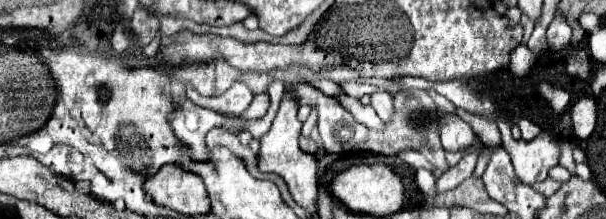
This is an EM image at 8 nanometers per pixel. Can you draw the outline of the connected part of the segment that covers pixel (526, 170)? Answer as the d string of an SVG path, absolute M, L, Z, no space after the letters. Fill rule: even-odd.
M501 113L497 127L503 137L503 147L511 155L515 175L523 185L533 185L547 179L547 171L559 161L559 147L553 143L549 133L535 137L533 141L515 141L511 137L513 123Z

